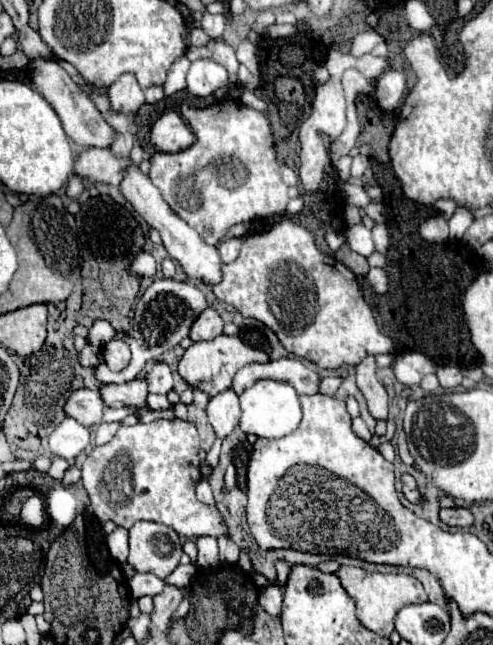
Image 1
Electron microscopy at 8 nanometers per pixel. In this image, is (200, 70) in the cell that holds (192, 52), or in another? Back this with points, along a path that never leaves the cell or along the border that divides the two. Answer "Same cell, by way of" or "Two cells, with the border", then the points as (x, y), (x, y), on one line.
Two cells, with the border (191, 62), (211, 60), (225, 67), (228, 73), (228, 81), (213, 94)

